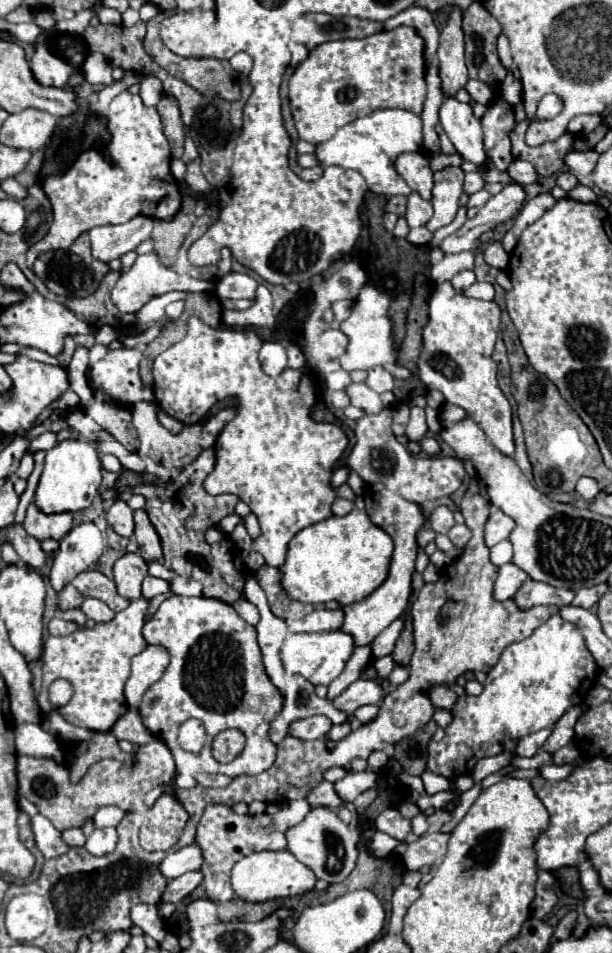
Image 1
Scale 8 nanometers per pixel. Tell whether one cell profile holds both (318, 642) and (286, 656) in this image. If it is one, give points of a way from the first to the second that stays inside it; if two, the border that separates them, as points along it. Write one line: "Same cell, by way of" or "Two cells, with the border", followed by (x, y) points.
Same cell, by way of (311, 640)

